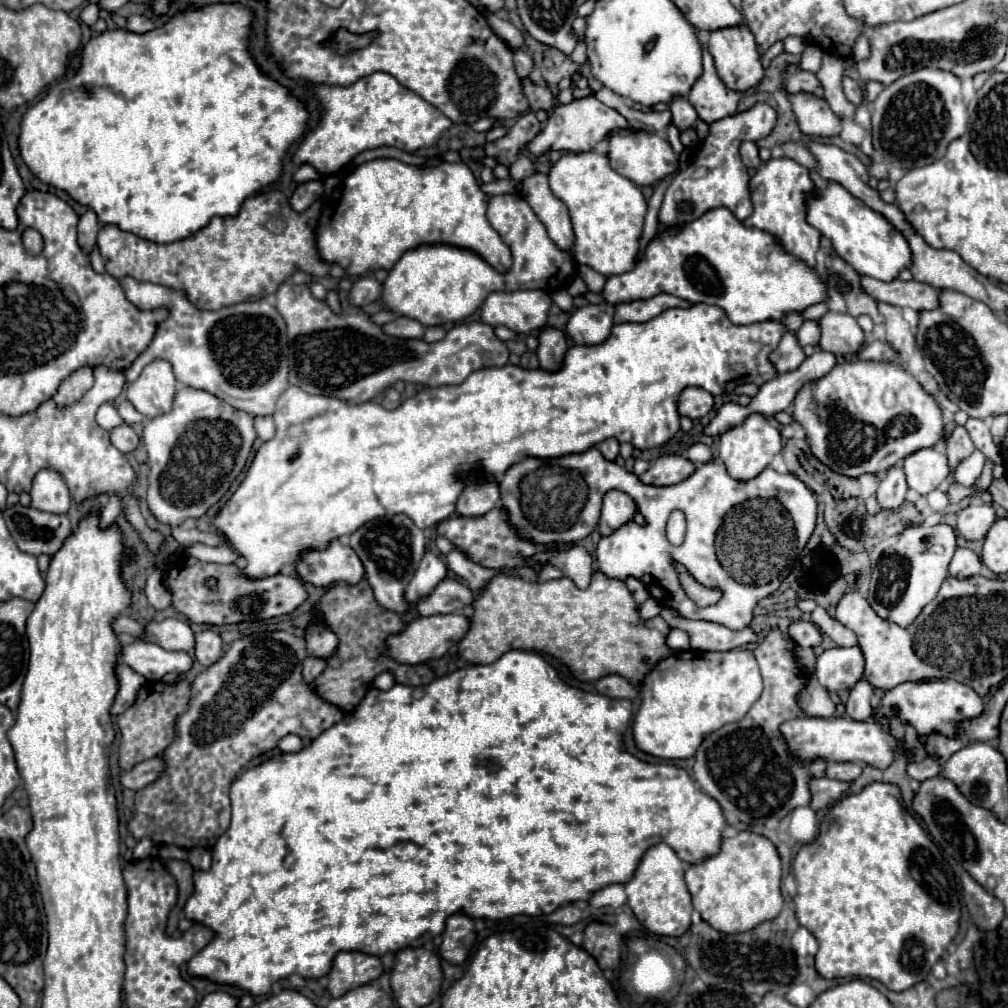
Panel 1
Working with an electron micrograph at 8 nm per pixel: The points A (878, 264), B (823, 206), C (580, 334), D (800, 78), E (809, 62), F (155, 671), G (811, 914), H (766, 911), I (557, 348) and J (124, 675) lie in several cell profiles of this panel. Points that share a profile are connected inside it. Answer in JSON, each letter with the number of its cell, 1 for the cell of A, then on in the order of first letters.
{"A":1,"B":1,"C":2,"D":3,"E":4,"F":5,"G":6,"H":7,"I":8,"J":9}

